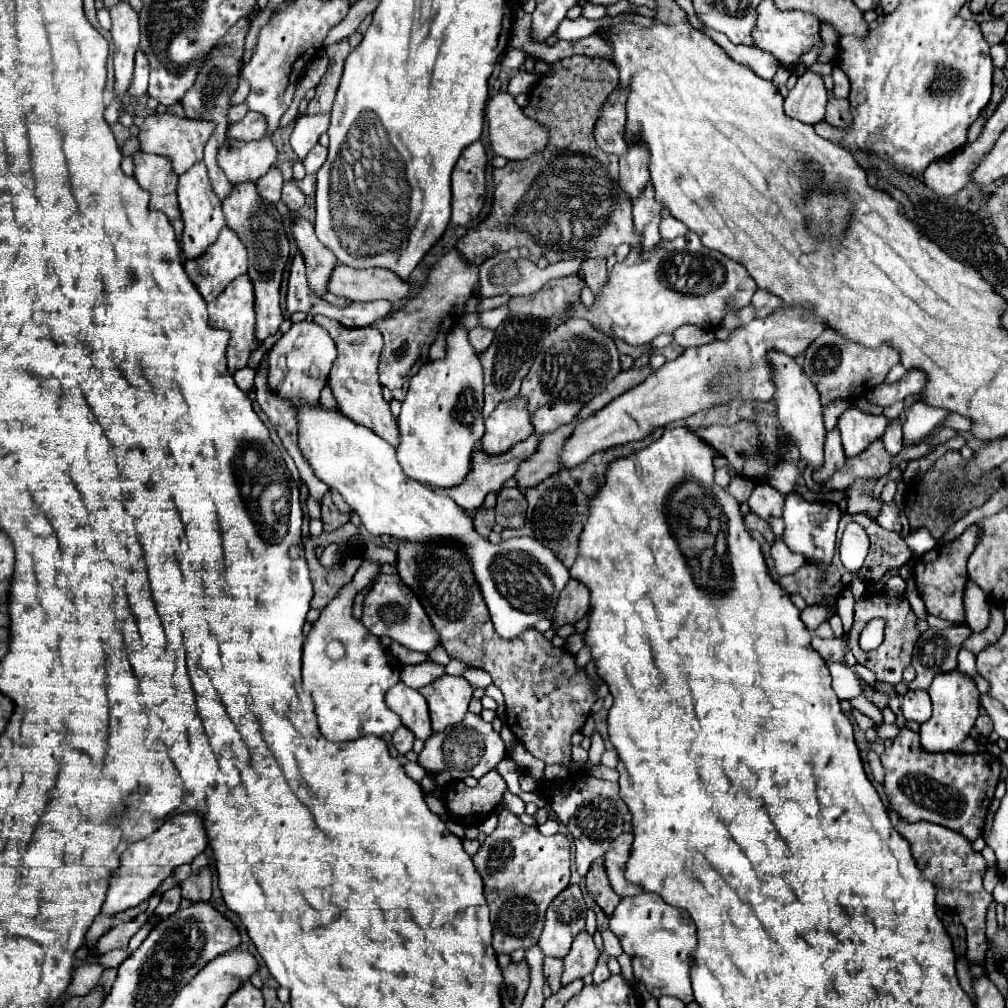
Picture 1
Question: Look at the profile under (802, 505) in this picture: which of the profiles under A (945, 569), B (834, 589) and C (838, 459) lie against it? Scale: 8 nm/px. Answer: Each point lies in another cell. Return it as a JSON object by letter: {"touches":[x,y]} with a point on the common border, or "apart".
{"A":"apart","B":{"touches":[825,566]},"C":"apart"}

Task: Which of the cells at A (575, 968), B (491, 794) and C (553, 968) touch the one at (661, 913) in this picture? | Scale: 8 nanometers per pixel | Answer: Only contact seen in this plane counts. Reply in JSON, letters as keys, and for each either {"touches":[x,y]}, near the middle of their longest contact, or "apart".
{"A":"apart","B":"apart","C":"apart"}

